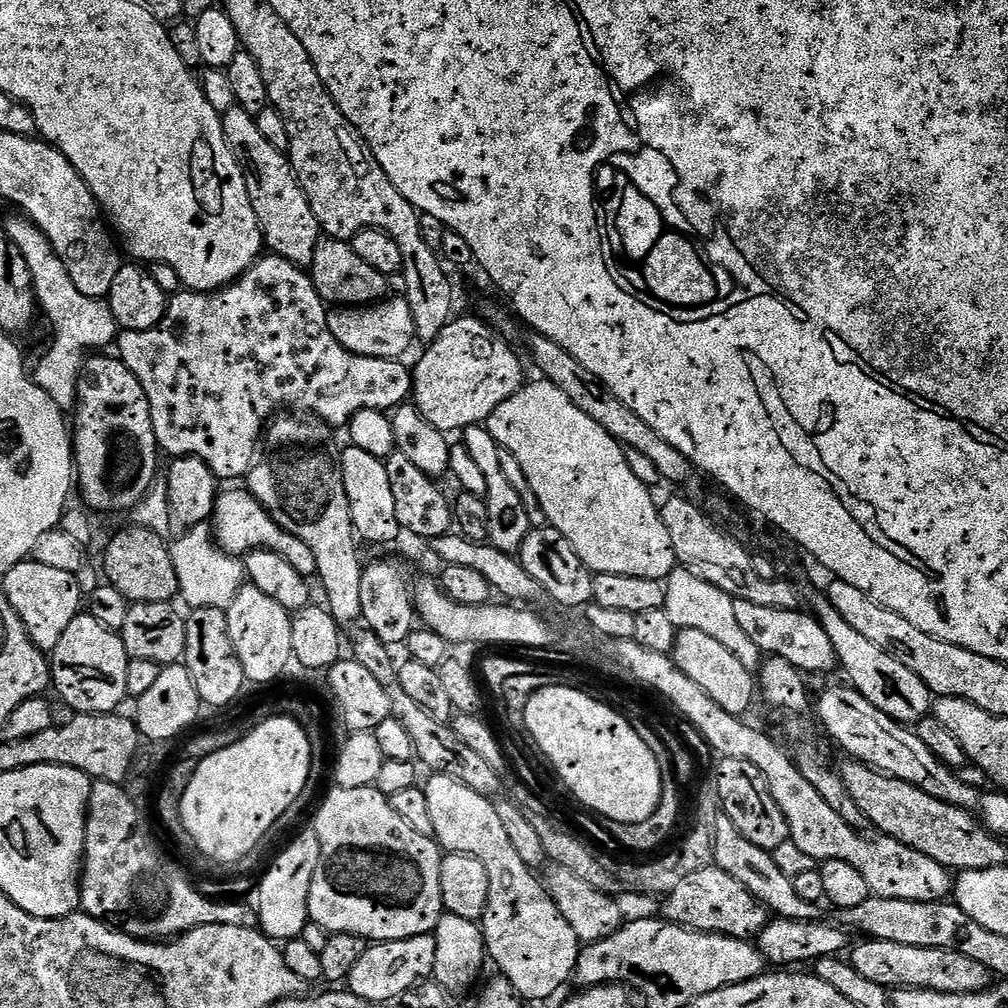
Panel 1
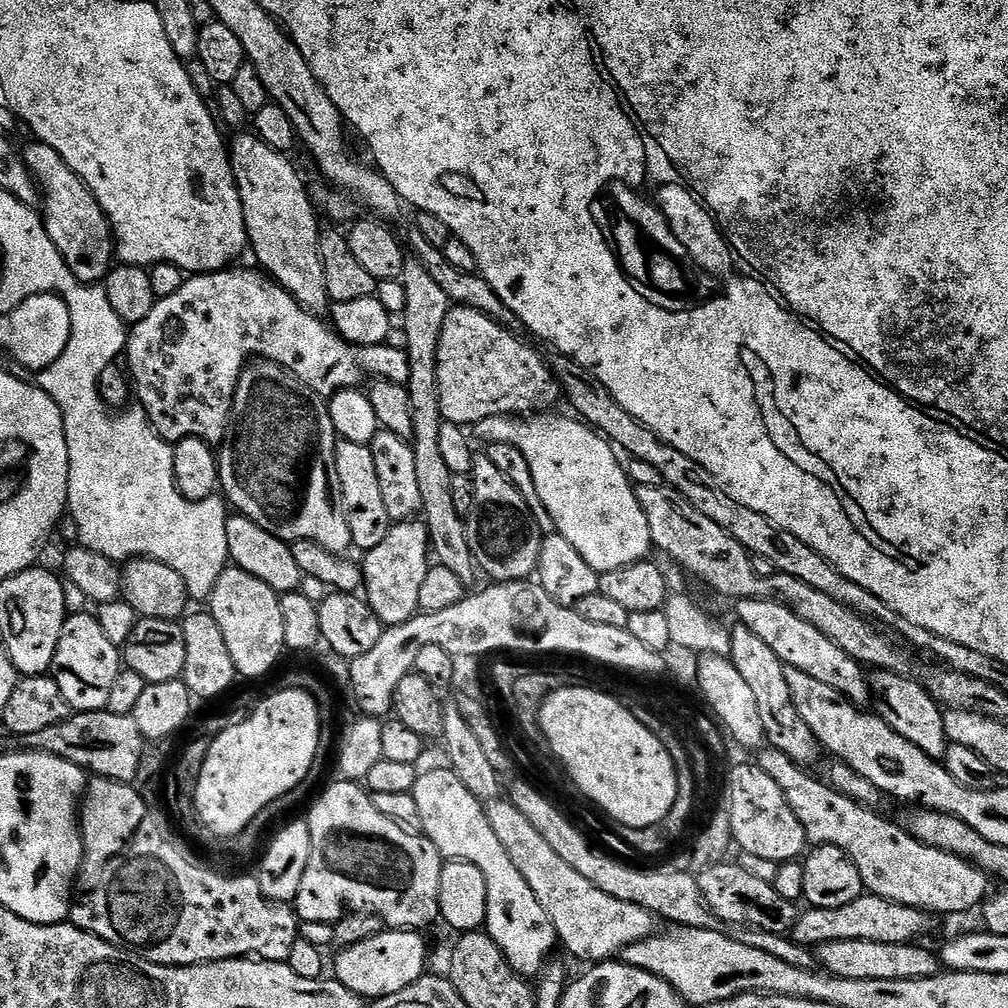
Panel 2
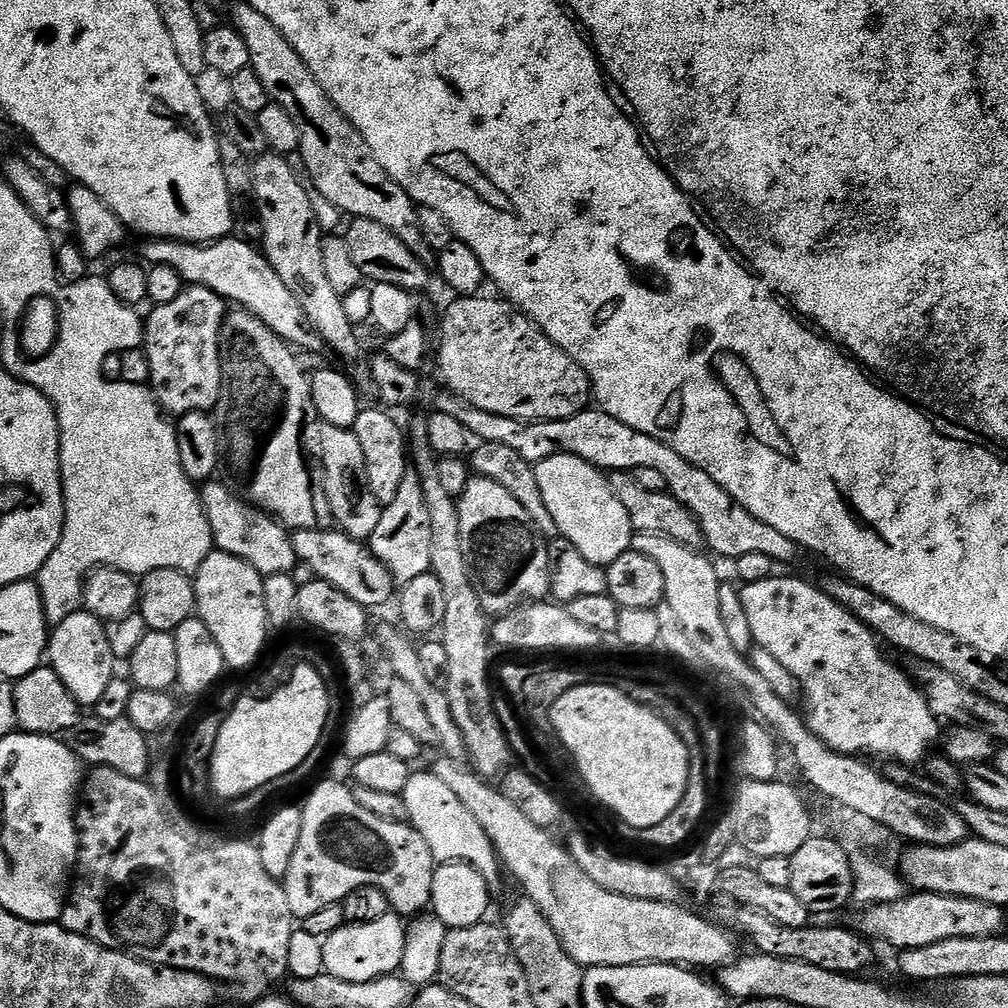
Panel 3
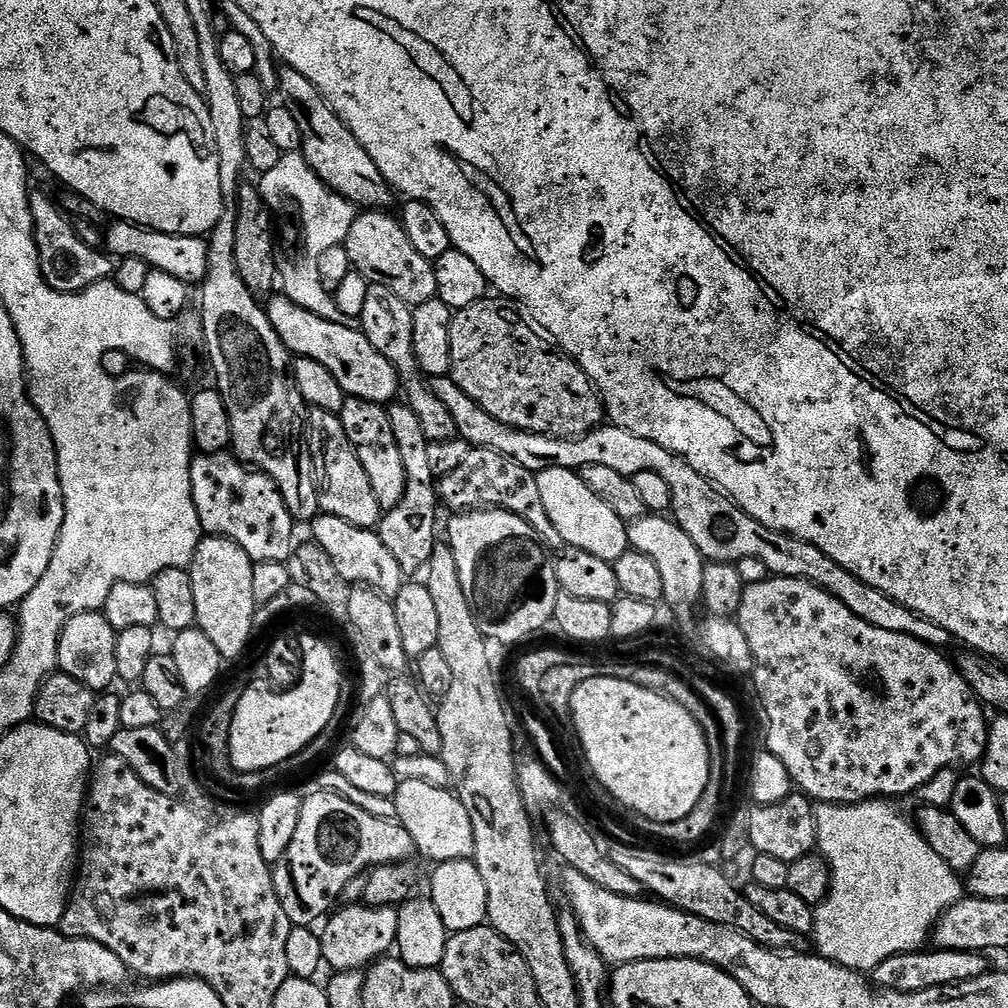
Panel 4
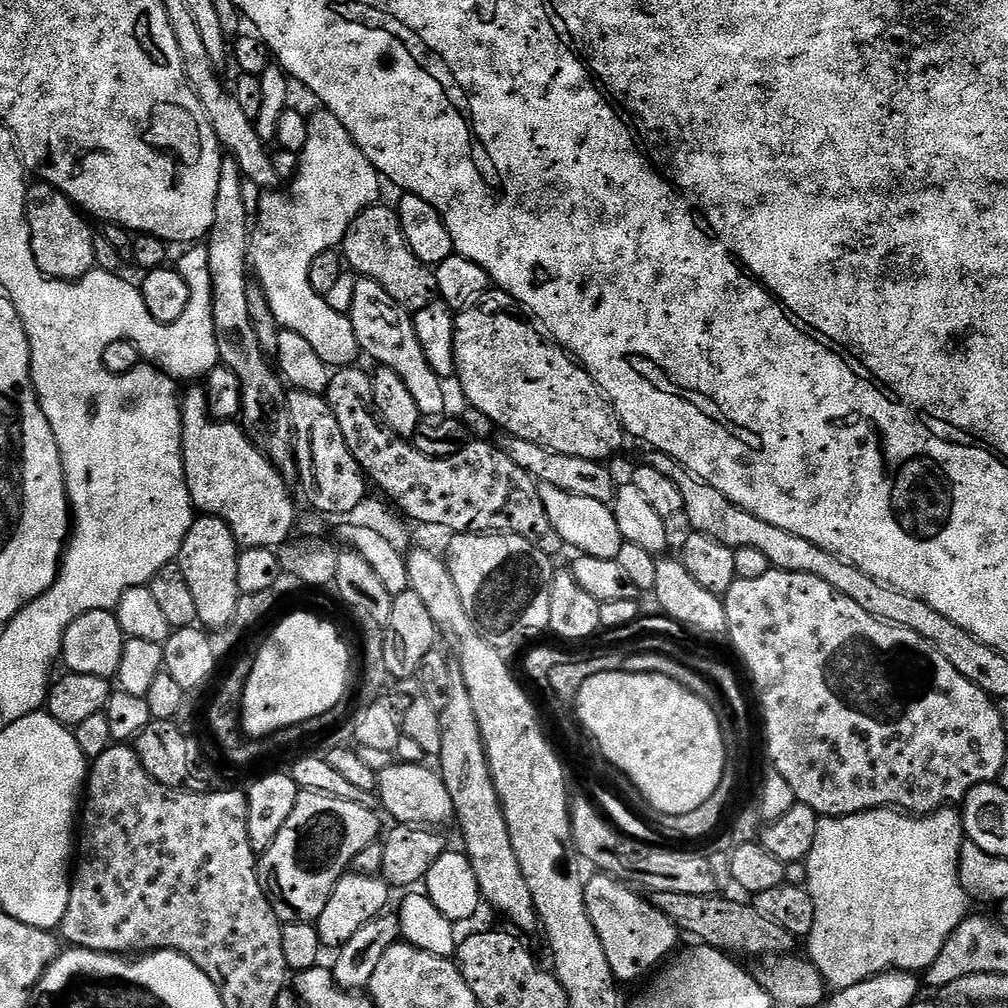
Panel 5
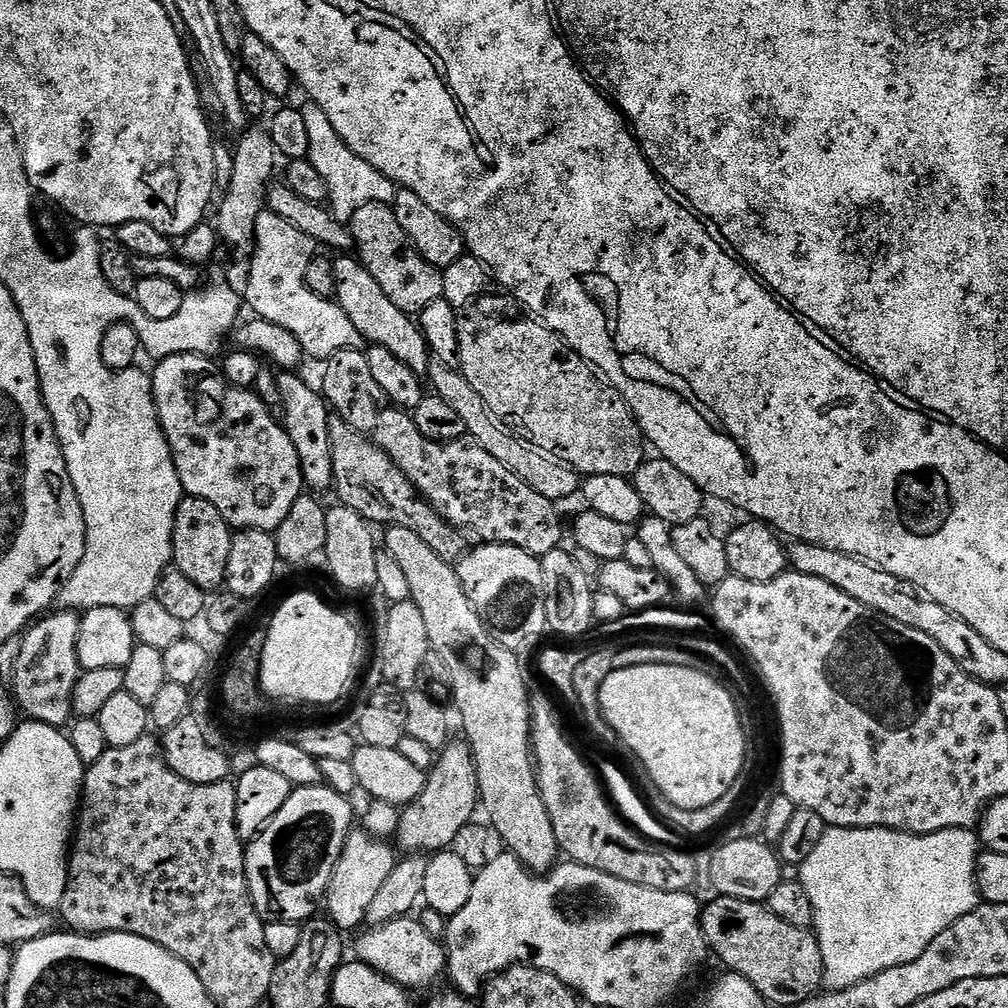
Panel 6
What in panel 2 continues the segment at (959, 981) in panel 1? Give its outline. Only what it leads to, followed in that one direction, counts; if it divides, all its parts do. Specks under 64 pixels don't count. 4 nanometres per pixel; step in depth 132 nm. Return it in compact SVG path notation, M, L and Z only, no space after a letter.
M847 940L846 942L826 942L815 949L819 967L838 978L858 978L874 982L894 982L895 980L917 980L938 976L942 971L939 955L923 948L923 943L895 944L894 942L866 942Z

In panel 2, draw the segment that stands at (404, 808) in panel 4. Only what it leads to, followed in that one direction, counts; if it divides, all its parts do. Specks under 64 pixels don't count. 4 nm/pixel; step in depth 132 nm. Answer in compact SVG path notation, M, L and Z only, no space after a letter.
M441 766L429 772L421 771L411 791L418 815L422 818L424 835L440 852L445 861L465 860L478 866L482 878L486 878L486 931L502 950L506 962L514 966L519 976L535 978L540 975L551 954L558 948L554 922L542 910L542 902L534 898L534 890L526 886L526 878L518 874L518 866L510 862L510 854L494 834L484 813L485 805L452 773L451 768Z

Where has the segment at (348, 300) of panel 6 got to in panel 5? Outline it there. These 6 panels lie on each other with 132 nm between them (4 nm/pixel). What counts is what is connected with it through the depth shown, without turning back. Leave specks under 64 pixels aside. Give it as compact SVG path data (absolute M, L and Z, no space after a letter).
M360 278L354 286L354 306L346 315L354 326L361 353L369 352L379 367L394 370L394 374L406 382L421 417L443 416L449 411L448 396L444 393L445 381L430 370L430 362L426 362L426 354L422 354L412 321L413 313L394 302L394 298L390 298L390 294L386 294L378 282Z

